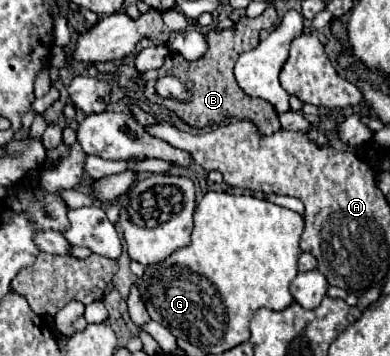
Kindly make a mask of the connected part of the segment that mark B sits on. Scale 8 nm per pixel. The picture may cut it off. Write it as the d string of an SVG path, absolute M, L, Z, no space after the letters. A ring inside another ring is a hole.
M241 17L233 27L217 33L217 31L209 31L207 33L207 43L209 49L205 53L205 57L197 59L197 61L187 61L177 53L171 53L161 69L153 69L143 73L145 77L145 89L143 95L147 101L163 105L171 111L175 111L187 125L197 127L197 129L205 129L209 123L223 123L227 119L245 119L245 121L253 121L253 125L257 125L257 131L261 133L261 137L273 135L275 131L279 131L279 119L277 119L277 111L273 109L273 105L265 99L259 97L249 97L243 89L239 89L239 85L235 83L233 77L233 65L237 61L237 57L243 51L255 49L259 45L259 31L263 29L263 23L259 19L249 19L249 17ZM163 75L173 75L177 79L181 79L181 83L185 83L185 87L193 93L193 99L189 103L181 103L177 99L163 99L155 93L155 81Z

